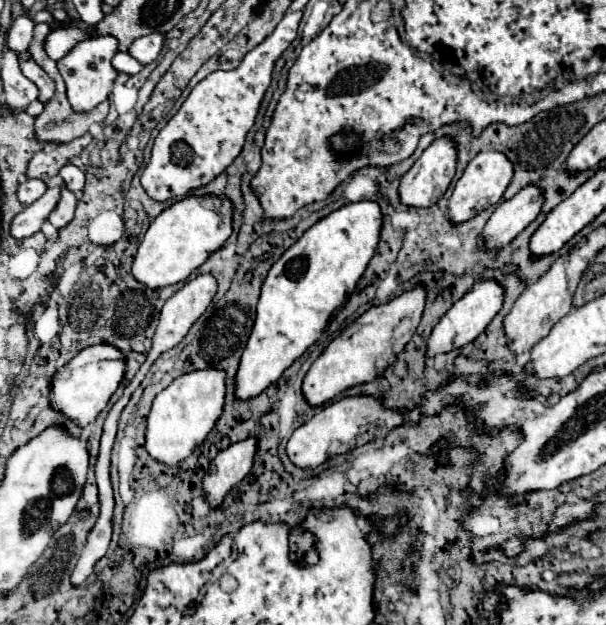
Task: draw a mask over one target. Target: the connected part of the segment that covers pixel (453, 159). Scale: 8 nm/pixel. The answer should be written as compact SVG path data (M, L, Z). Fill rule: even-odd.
M437 138L417 160L415 164L403 174L399 182L399 200L403 206L409 208L429 208L433 206L449 188L453 176L455 176L455 164L457 164L457 152L451 138Z

